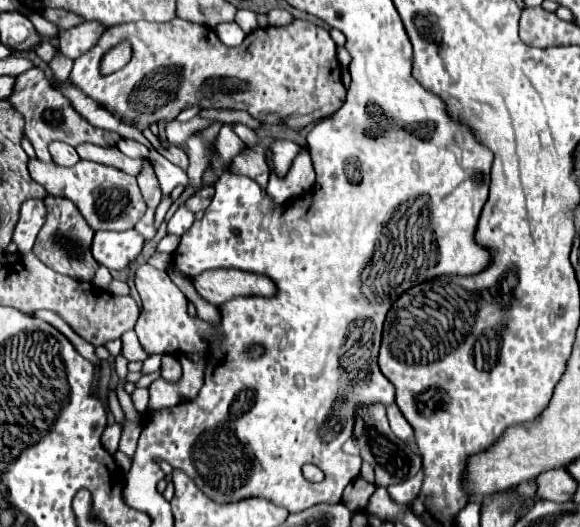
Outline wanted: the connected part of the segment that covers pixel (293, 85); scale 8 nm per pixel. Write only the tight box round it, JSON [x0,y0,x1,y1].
[70,18,346,130]

